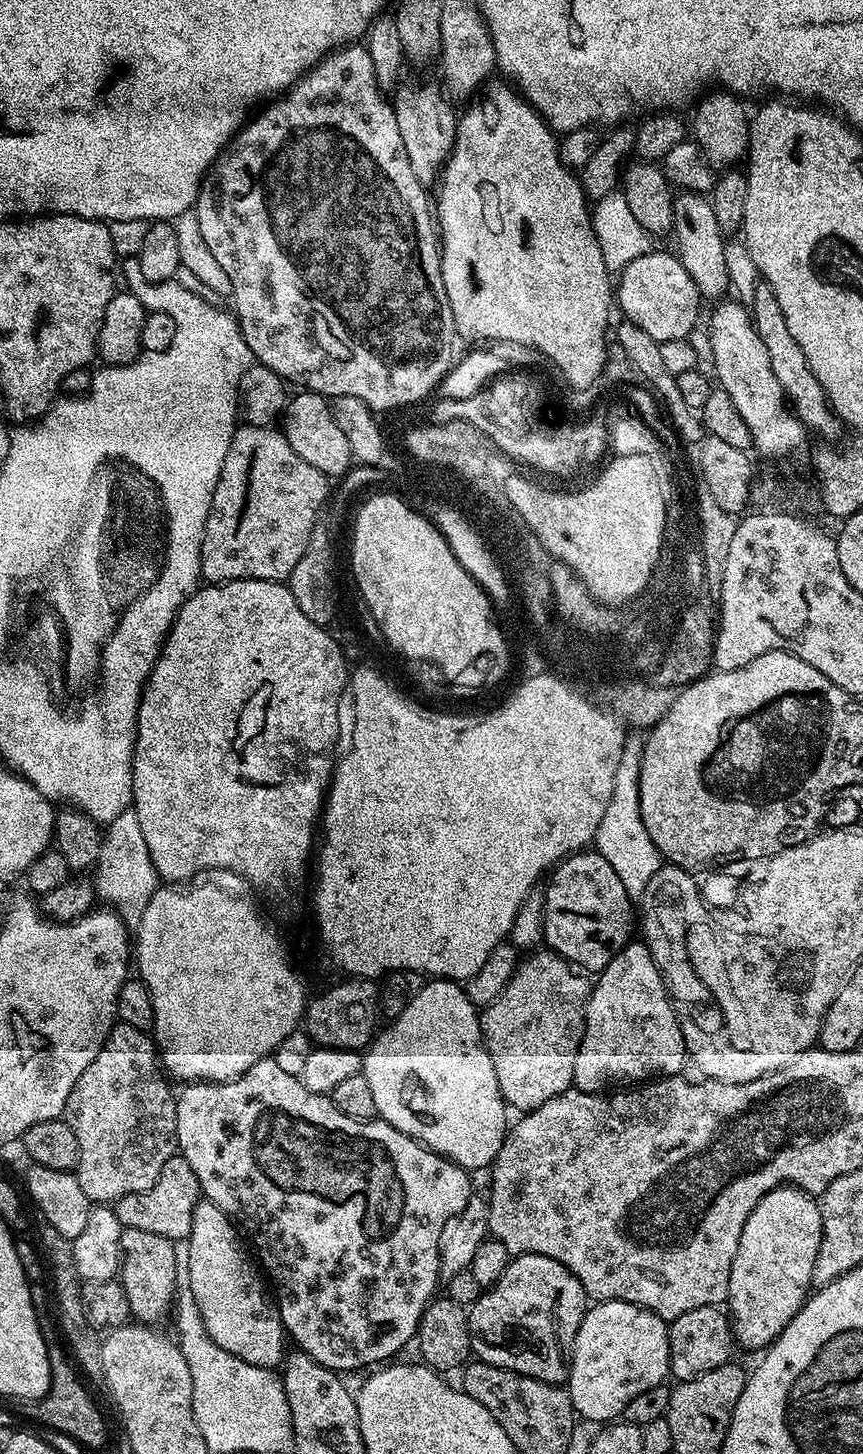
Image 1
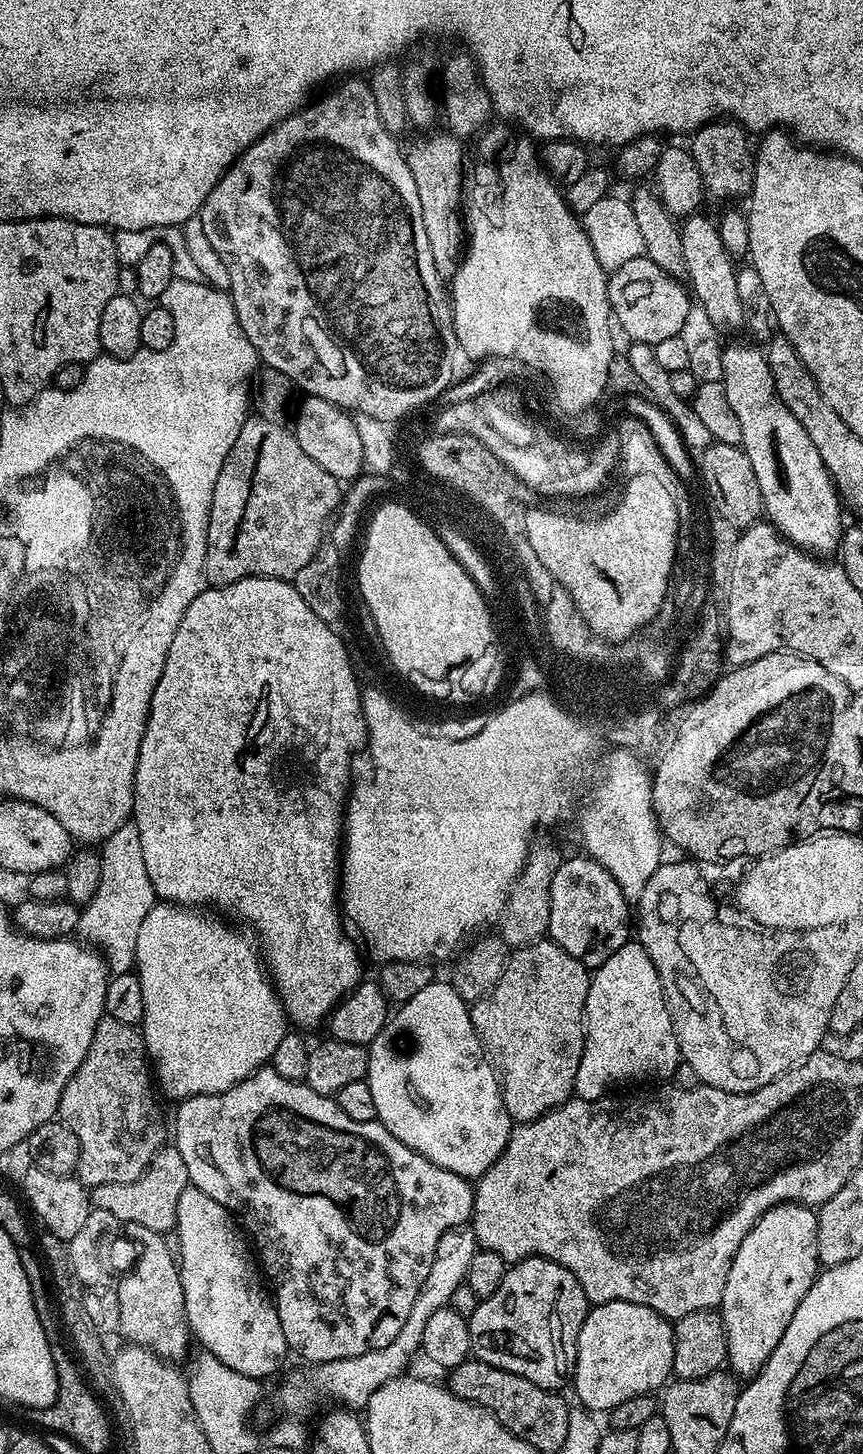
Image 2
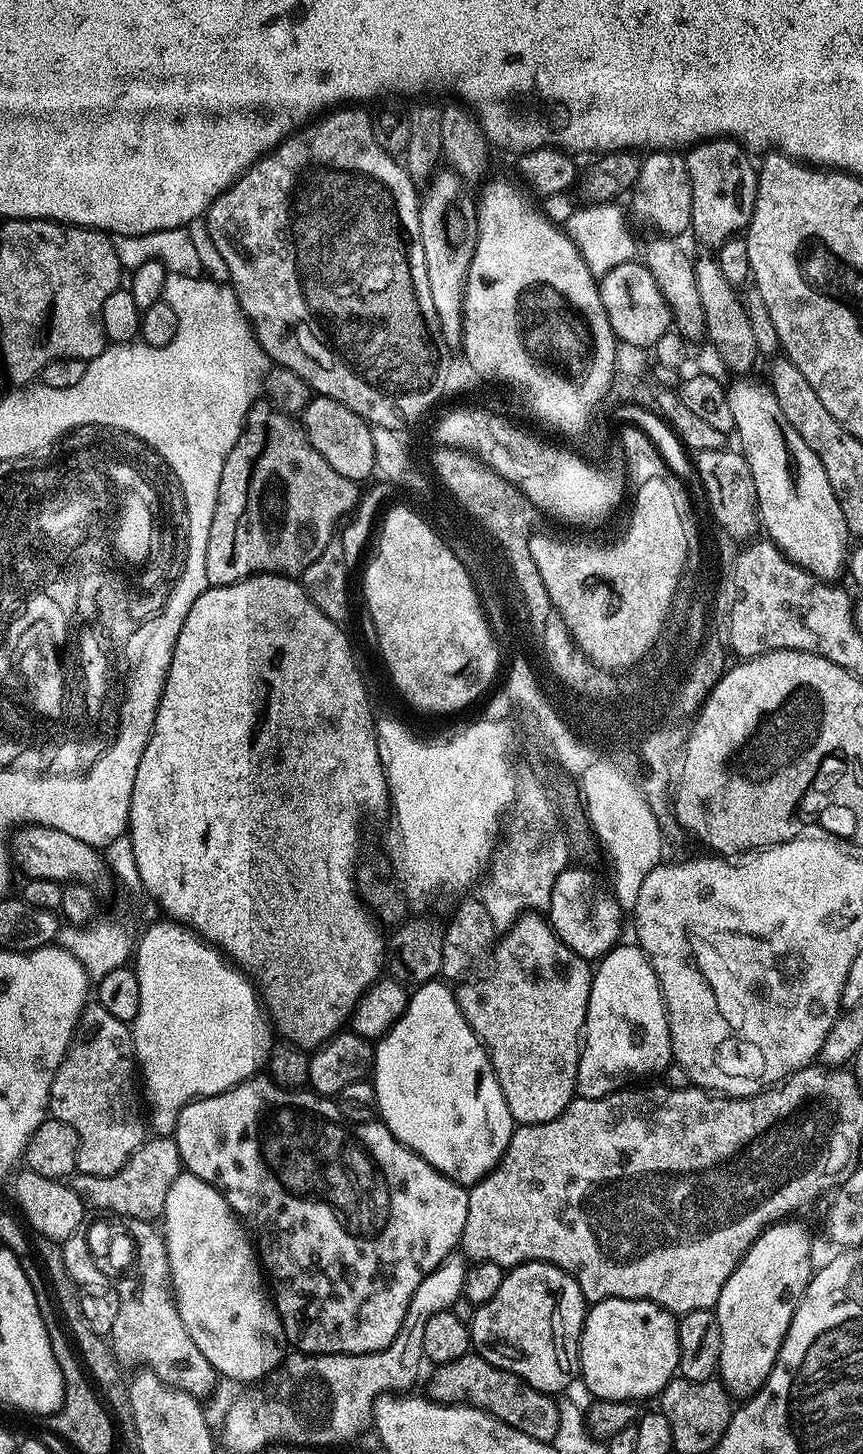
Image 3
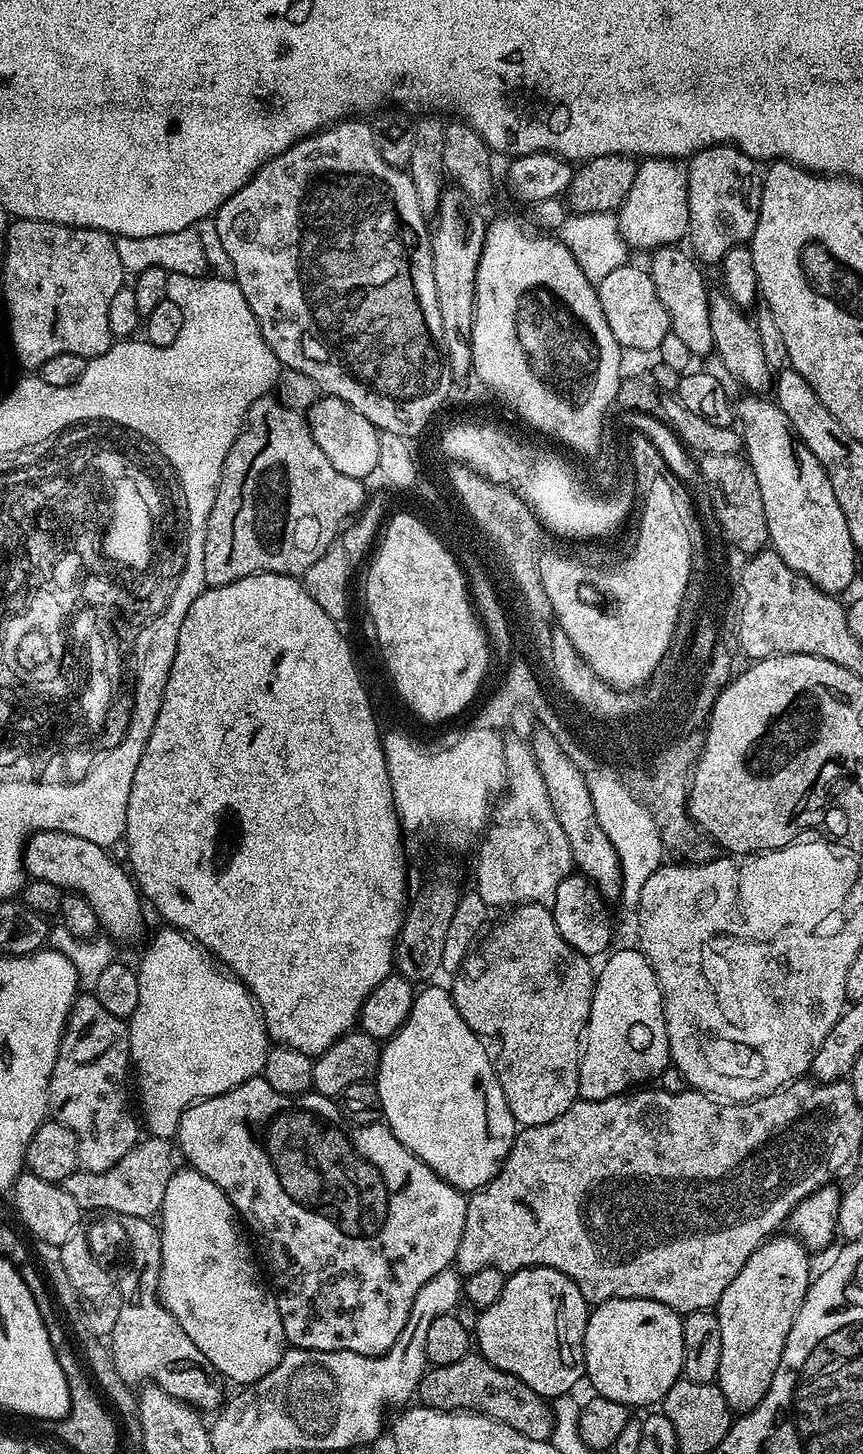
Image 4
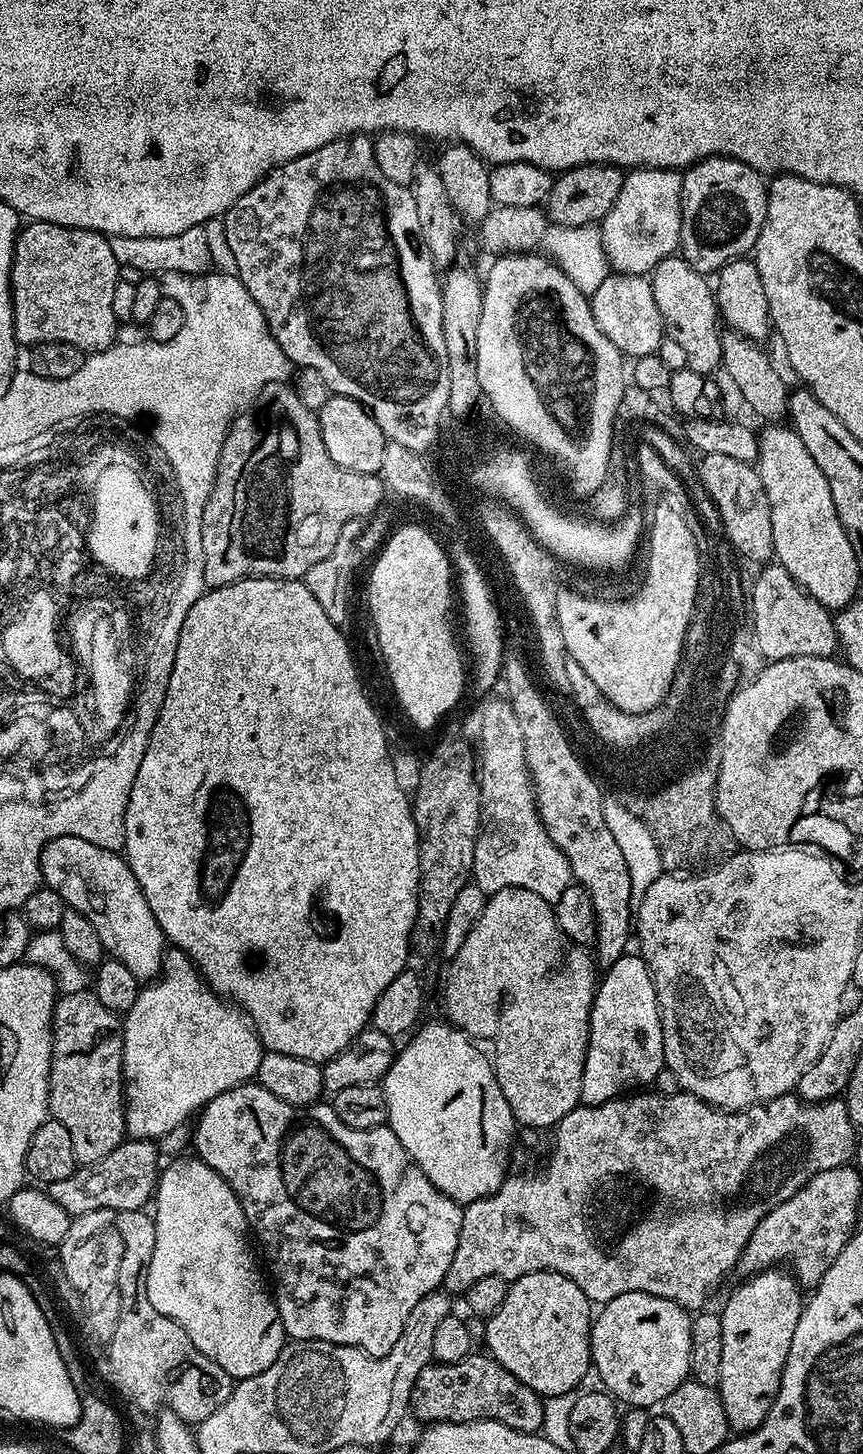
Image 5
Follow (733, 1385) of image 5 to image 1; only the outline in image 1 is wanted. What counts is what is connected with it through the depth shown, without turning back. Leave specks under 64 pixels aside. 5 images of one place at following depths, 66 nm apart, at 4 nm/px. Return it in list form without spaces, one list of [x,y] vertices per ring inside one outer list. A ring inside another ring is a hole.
[[[781,1186],[767,1192],[757,1202],[750,1218],[746,1218],[746,1226],[742,1226],[742,1238],[738,1242],[738,1254],[734,1254],[728,1283],[726,1308],[730,1313],[732,1334],[739,1347],[741,1344],[744,1348],[767,1349],[800,1313],[800,1307],[814,1284],[812,1271],[821,1242],[822,1214],[819,1203],[809,1193],[795,1186]]]

